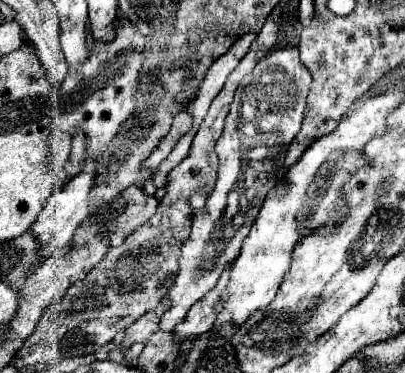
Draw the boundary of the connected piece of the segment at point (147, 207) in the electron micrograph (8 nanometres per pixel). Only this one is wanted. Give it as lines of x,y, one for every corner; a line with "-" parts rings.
128,189
126,191
128,197
128,207
122,215
114,215
112,219
112,227
110,227
110,243
112,245
122,245
124,239
128,237
130,231
134,231
138,225
142,225
144,221
148,221
156,209
158,209
158,201
154,197
144,195
138,189

